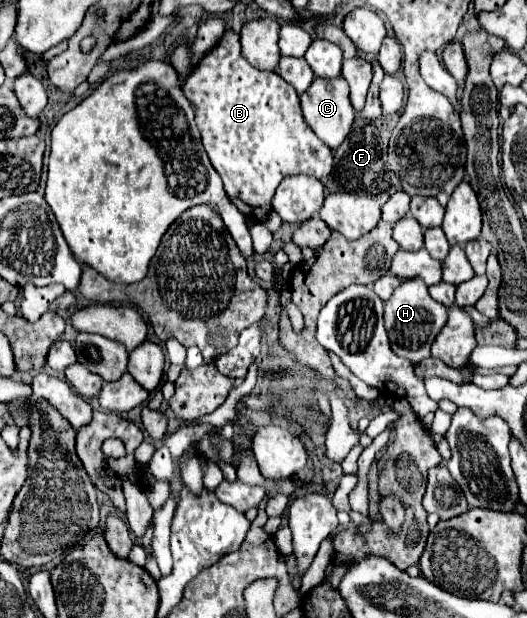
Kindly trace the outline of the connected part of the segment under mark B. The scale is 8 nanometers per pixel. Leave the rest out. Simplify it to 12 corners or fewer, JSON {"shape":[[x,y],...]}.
{"shape":[[227,31],[183,85],[245,217],[333,153],[295,89]]}

